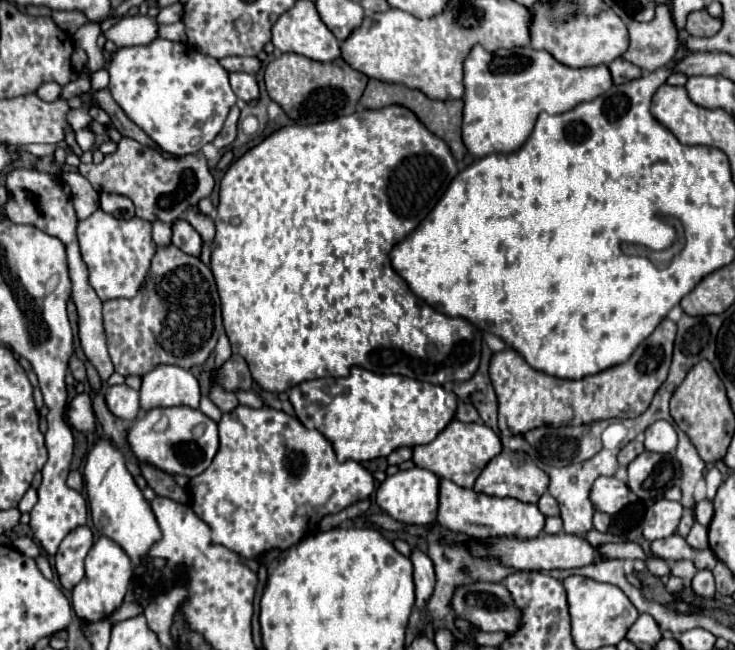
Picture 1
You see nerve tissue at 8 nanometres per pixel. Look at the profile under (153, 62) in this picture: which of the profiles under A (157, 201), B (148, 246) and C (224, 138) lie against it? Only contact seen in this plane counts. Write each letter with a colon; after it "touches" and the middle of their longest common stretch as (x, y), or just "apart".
A: touches (188, 154)
B: apart
C: touches (224, 121)

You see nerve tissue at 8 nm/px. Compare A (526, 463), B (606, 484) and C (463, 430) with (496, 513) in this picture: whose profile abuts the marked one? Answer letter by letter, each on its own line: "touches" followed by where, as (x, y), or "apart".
A: touches (503, 497)
B: apart
C: touches (456, 483)

